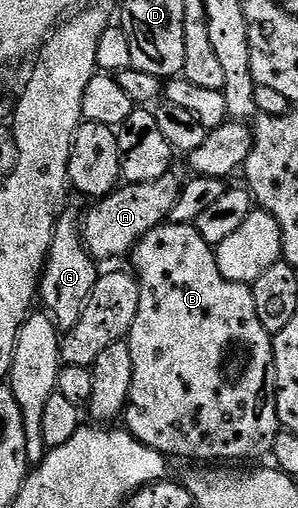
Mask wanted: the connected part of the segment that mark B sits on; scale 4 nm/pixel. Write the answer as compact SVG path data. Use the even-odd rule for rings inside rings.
M186 222L164 224L150 230L135 245L135 249L129 255L129 261L135 265L133 273L139 280L139 307L131 333L125 339L133 356L131 396L125 411L126 429L149 448L172 459L196 458L194 461L199 464L211 464L216 460L223 464L239 464L242 463L239 462L242 458L263 458L266 454L268 457L274 451L275 441L281 432L275 403L275 348L272 335L268 334L261 320L257 320L257 304L253 304L251 286L225 280L225 276L221 276L221 268L217 268L214 249L203 239L195 225Z

